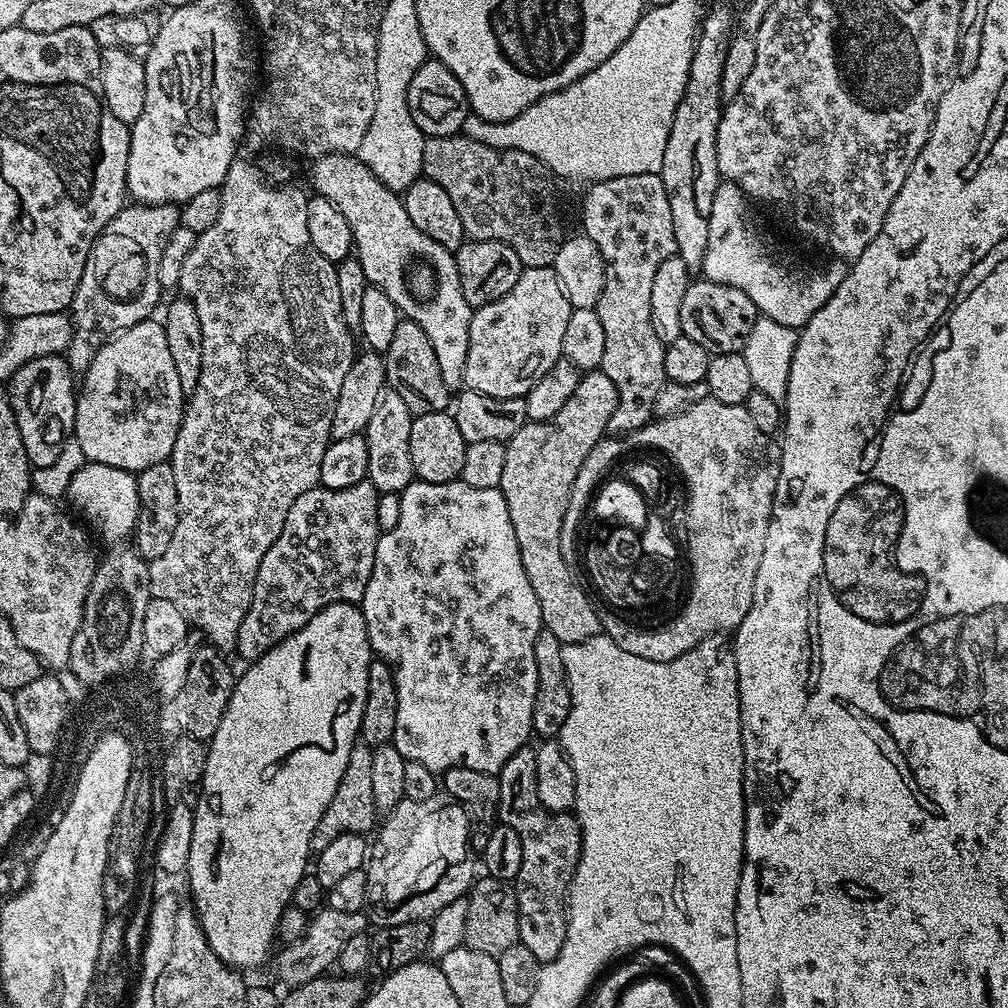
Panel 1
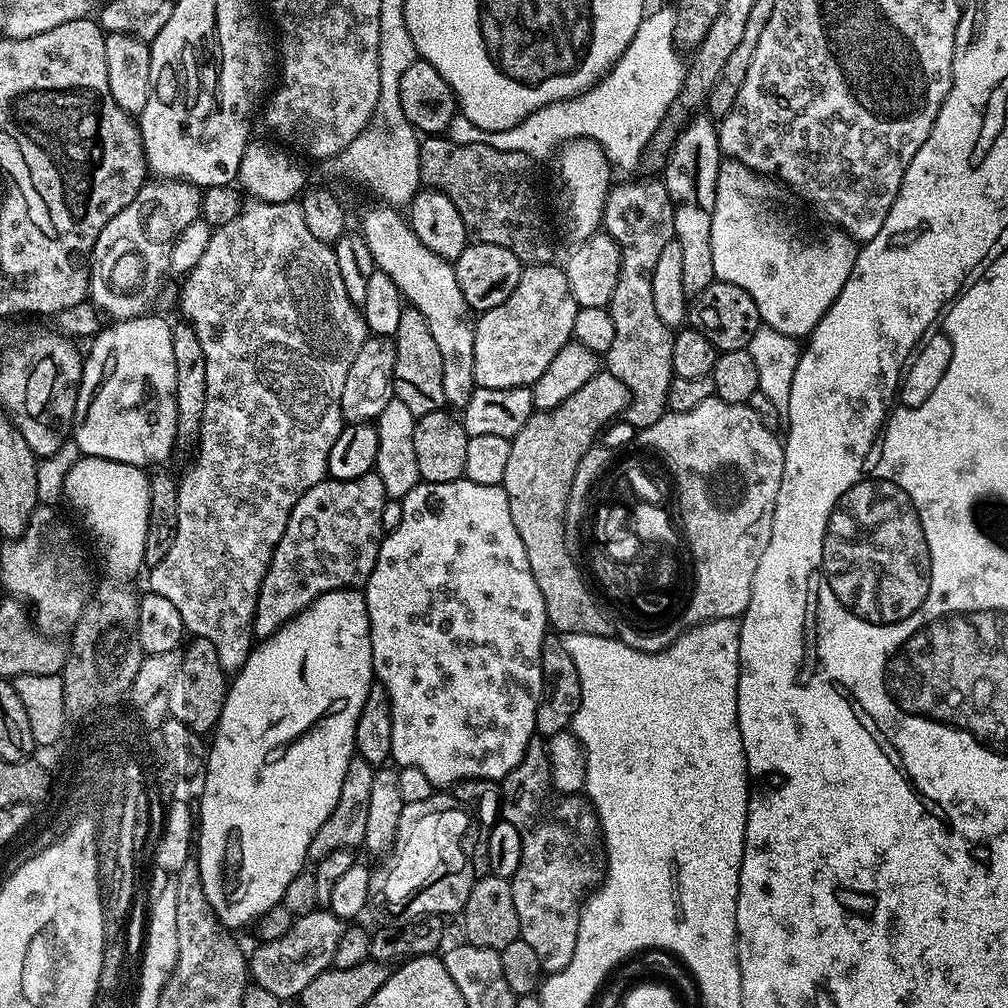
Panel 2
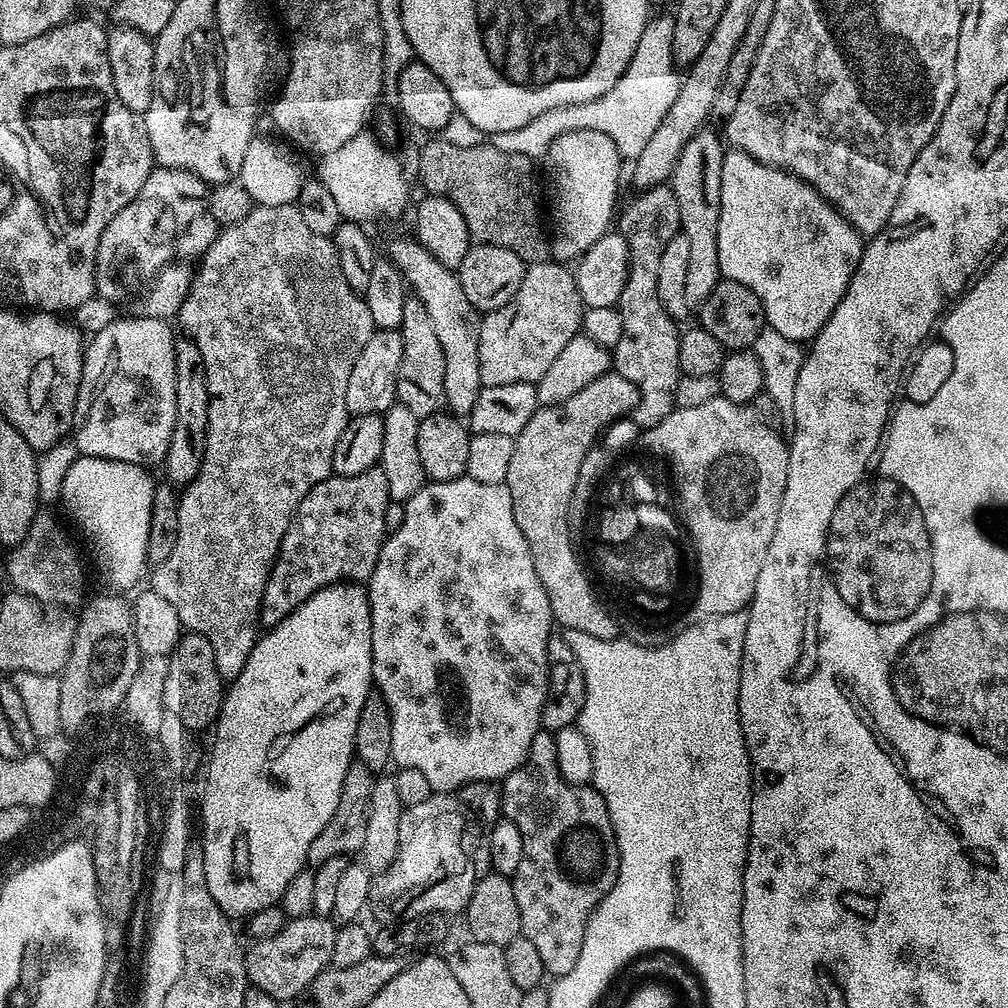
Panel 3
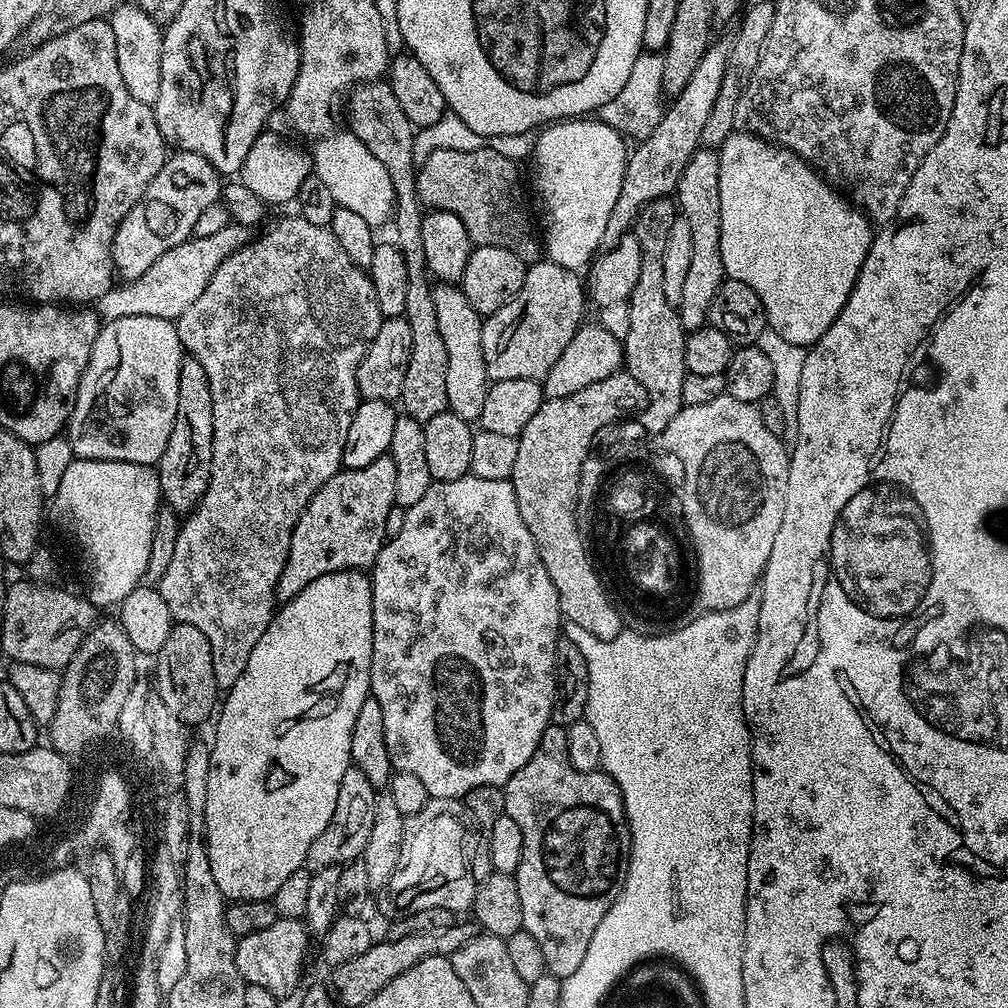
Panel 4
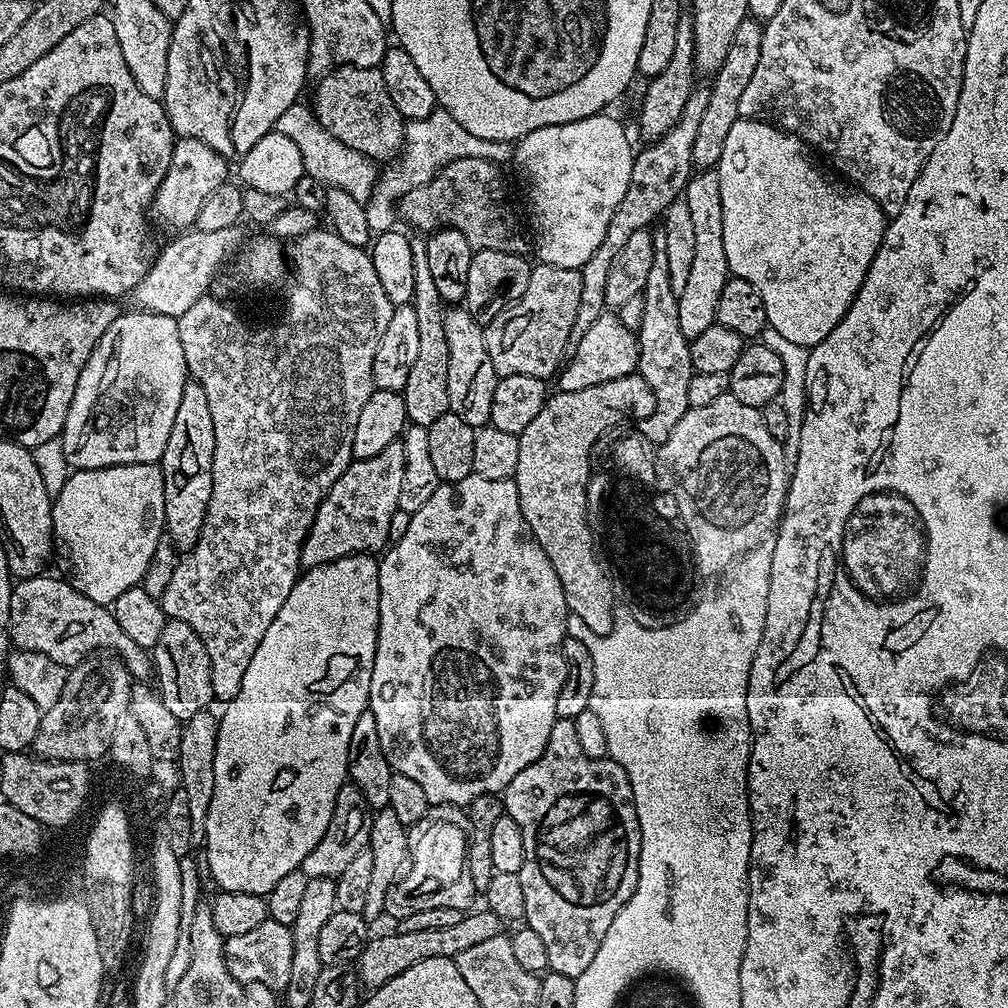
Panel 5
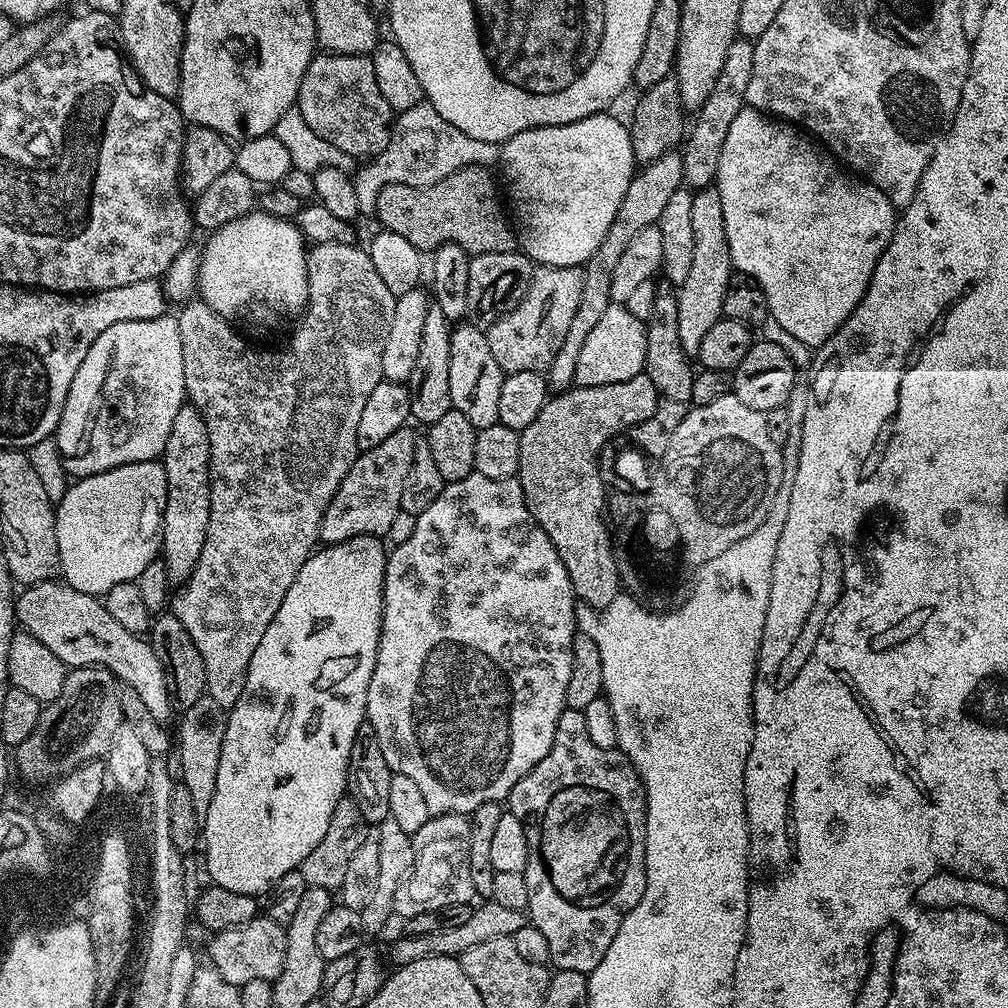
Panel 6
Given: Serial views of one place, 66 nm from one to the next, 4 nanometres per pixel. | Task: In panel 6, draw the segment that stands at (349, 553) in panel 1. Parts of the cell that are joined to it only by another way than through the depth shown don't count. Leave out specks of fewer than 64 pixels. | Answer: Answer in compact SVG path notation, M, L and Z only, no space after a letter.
M405 426L394 430L390 438L357 455L330 506L326 506L326 514L320 523L320 540L325 545L346 542L355 536L387 537L394 514L401 511L402 485L406 482L406 474L410 474L418 443L418 437L410 429Z

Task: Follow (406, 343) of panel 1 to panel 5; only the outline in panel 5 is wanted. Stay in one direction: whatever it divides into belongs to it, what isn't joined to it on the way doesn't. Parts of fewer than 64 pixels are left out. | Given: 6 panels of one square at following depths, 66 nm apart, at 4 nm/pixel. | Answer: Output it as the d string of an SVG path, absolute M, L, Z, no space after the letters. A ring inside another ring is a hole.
M340 65L319 77L316 84L310 111L333 141L350 146L350 150L358 150L358 154L377 162L392 162L399 157L404 147L406 121L394 107L379 68ZM416 234L411 237L410 251L414 254L414 292L411 306L418 317L418 355L410 369L410 378L406 378L402 395L409 421L428 429L434 422L438 422L438 418L442 418L442 414L448 412L450 406L450 394L446 394L446 378L450 374L450 349L446 347L444 325L446 305L434 286L423 235Z

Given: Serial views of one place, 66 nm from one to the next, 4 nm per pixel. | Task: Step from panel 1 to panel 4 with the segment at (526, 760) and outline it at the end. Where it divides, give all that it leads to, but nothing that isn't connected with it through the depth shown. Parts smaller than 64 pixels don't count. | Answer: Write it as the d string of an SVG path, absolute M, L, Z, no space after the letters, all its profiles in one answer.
M549 723L542 734L530 762L526 762L526 766L515 772L502 787L504 815L514 818L514 822L522 826L522 862L518 862L514 875L518 882L518 898L522 901L523 931L538 941L547 975L569 976L582 966L582 958L586 958L598 922L606 918L626 882L632 847L624 799L607 772L574 770L566 750L566 731L554 723Z

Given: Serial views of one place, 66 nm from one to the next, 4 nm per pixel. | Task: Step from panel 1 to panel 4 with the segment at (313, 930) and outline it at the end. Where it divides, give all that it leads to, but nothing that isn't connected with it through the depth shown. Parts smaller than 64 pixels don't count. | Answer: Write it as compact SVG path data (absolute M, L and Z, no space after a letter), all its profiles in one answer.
M278 918L274 926L266 926L266 930L241 936L236 941L238 974L242 974L245 985L262 986L277 998L284 998L287 992L301 987L300 975L304 972L304 959L308 956L308 939L310 933L303 919Z

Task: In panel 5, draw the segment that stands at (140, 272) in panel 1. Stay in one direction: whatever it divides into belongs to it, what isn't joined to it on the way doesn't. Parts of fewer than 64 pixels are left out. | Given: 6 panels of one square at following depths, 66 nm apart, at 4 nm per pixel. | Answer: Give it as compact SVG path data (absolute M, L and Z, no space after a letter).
M179 137L172 151L166 178L156 191L155 215L157 212L161 222L176 228L174 230L191 229L198 218L199 210L206 203L206 198L223 184L229 183L228 164L229 161L222 154L210 150L210 146L194 138Z

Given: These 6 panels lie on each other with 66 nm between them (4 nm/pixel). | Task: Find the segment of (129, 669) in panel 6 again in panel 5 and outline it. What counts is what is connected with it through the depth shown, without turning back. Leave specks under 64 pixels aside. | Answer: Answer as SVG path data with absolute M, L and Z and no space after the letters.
M41 574L25 580L16 580L10 594L10 622L8 635L11 643L22 650L34 650L54 658L69 670L87 660L97 650L111 650L119 655L128 672L137 681L144 682L150 676L150 656L139 648L126 634L105 605L90 602L67 579Z

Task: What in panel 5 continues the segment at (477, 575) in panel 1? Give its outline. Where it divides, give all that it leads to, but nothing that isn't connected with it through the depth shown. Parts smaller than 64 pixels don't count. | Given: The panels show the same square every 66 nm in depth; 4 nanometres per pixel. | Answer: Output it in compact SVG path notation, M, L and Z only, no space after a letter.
M473 474L462 478L462 482L441 482L426 506L412 513L406 534L402 534L402 538L398 538L379 557L378 563L378 634L367 711L372 712L374 722L378 722L378 738L382 741L382 754L386 754L386 762L390 762L395 775L418 782L432 806L467 806L482 794L503 793L518 770L526 770L530 762L537 760L550 738L550 730L558 718L558 694L562 690L562 682L566 682L566 658L562 654L562 646L570 632L570 613L562 582L558 582L558 574L554 574L550 558L546 558L526 518L522 518L515 479L497 481Z

